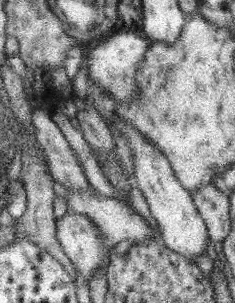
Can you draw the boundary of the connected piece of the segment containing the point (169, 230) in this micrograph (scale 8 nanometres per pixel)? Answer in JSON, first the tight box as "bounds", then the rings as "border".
{"bounds":[115,120,210,265],"border":[[[116,120],[115,125],[119,126],[121,133],[126,134],[127,141],[131,142],[131,153],[135,157],[134,184],[146,198],[146,203],[164,239],[164,245],[174,253],[182,255],[188,262],[192,262],[192,265],[196,265],[196,258],[200,254],[207,253],[206,244],[208,244],[210,235],[207,231],[207,223],[199,213],[192,193],[175,176],[171,162],[168,161],[159,146],[154,145],[140,130],[127,124],[124,120]]]}

